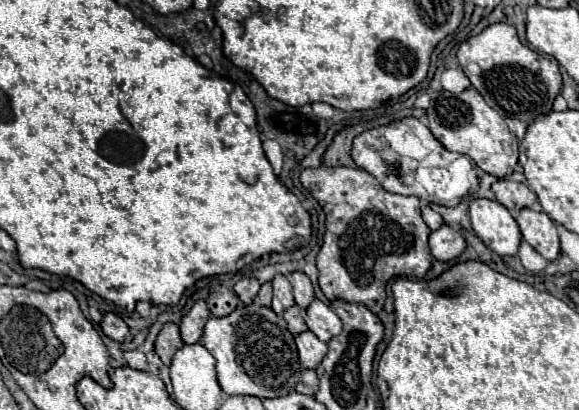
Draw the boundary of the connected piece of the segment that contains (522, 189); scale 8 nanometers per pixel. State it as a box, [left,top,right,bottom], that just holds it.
[492,180,536,210]

